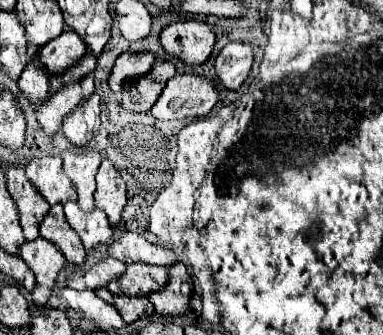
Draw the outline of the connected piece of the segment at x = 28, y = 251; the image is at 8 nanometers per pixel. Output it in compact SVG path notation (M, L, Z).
M43 238L25 242L25 246L21 246L21 258L25 260L25 264L33 270L33 274L37 278L37 286L31 292L33 304L37 308L45 308L47 300L51 296L51 290L55 286L55 280L57 280L59 272L67 266L67 260L57 250L57 246L49 244Z

